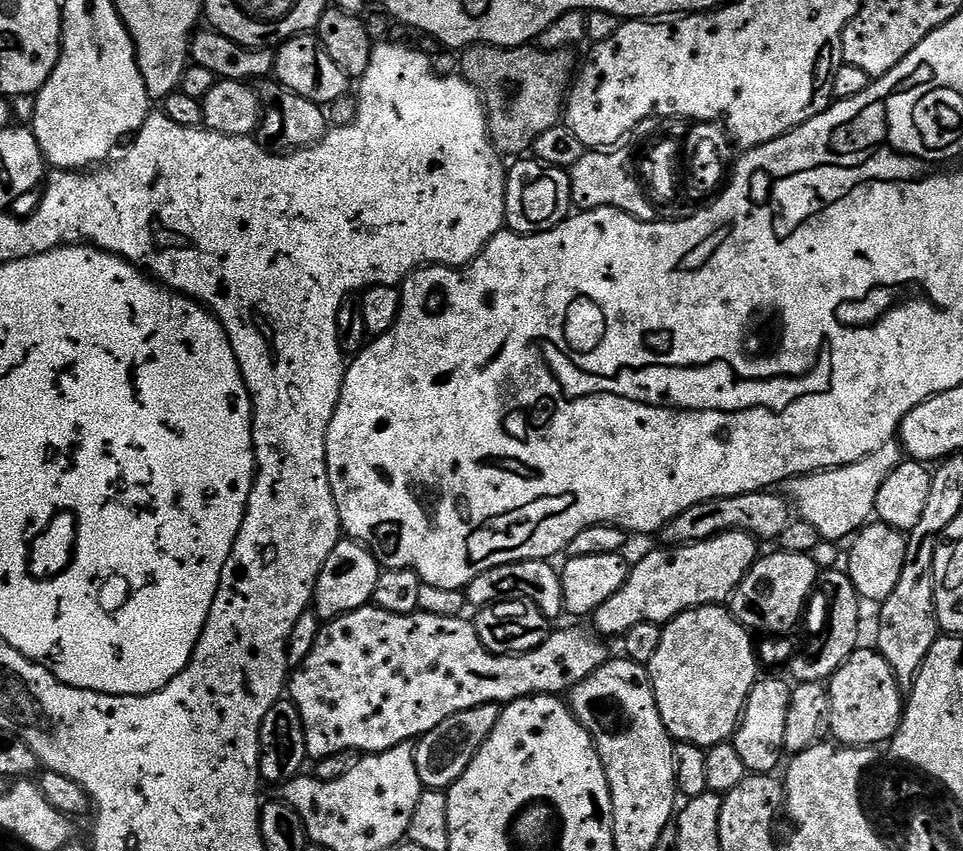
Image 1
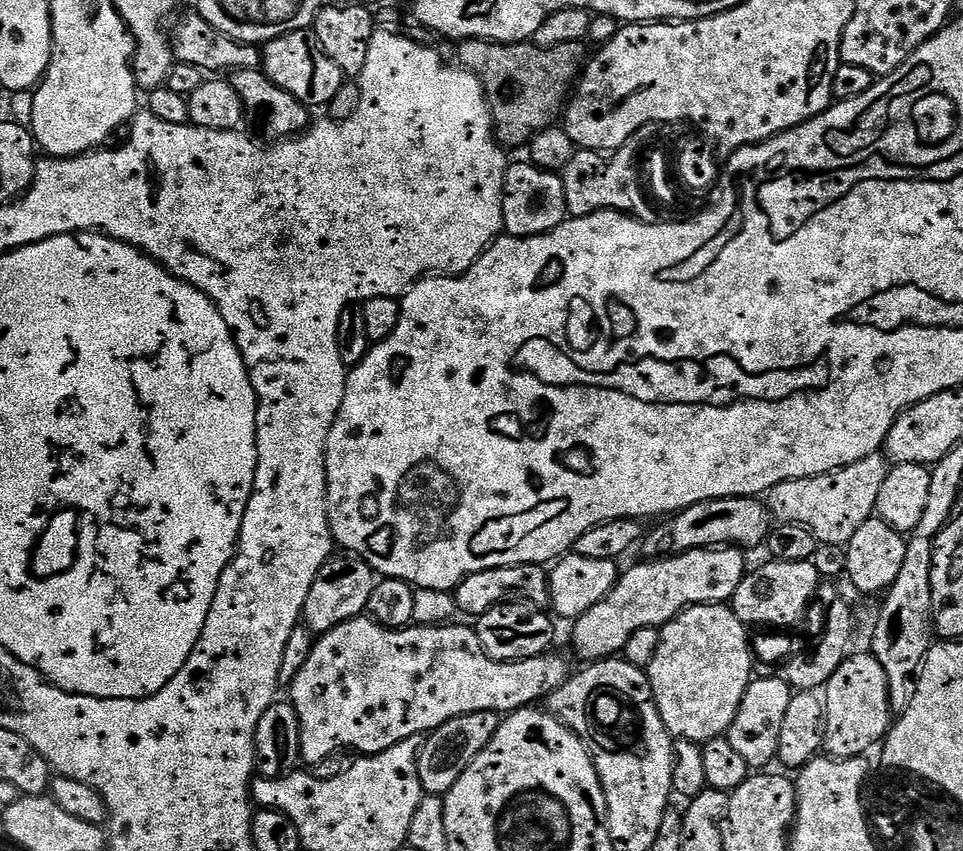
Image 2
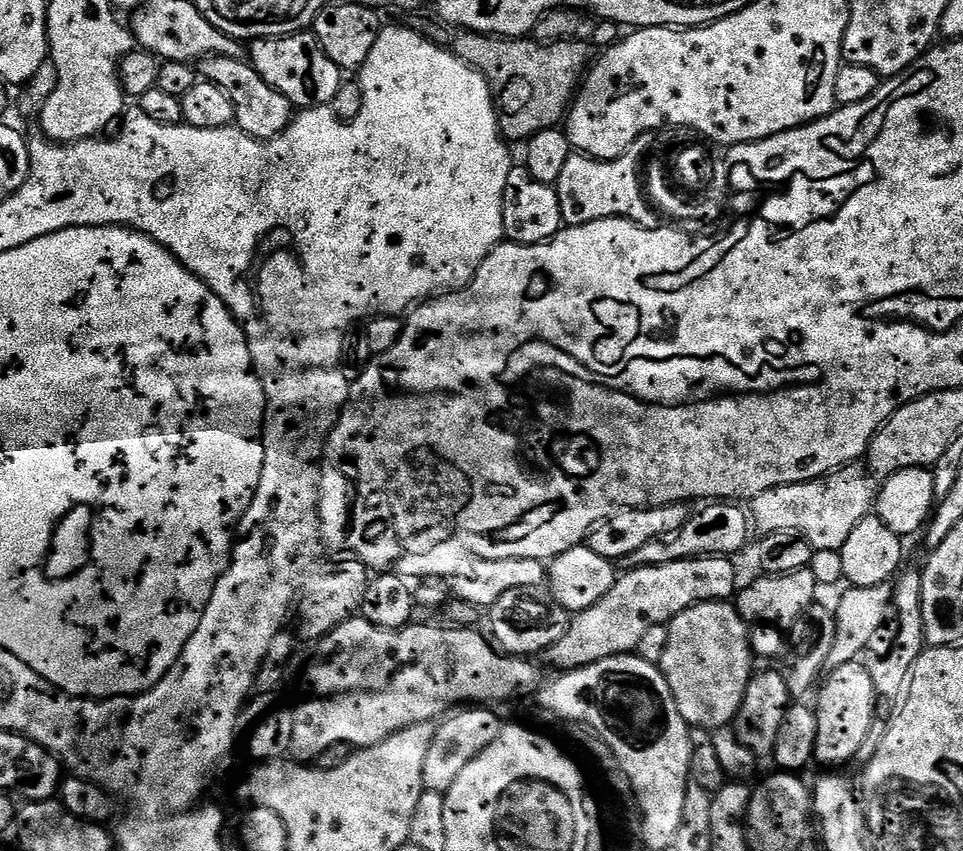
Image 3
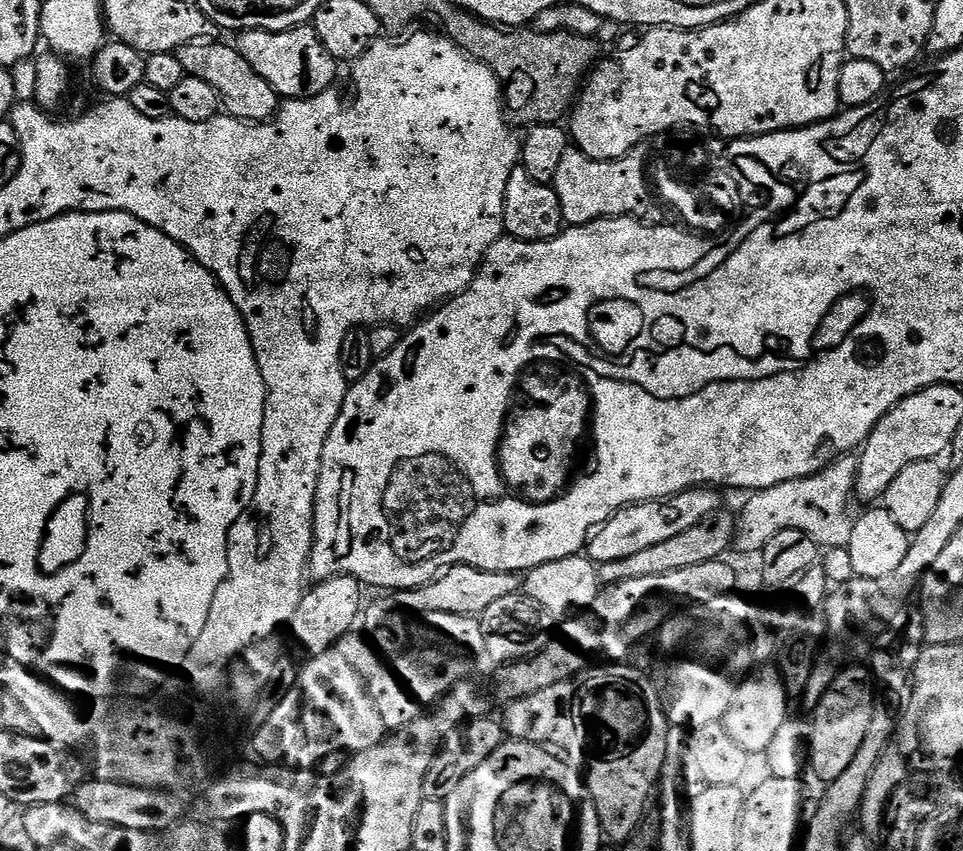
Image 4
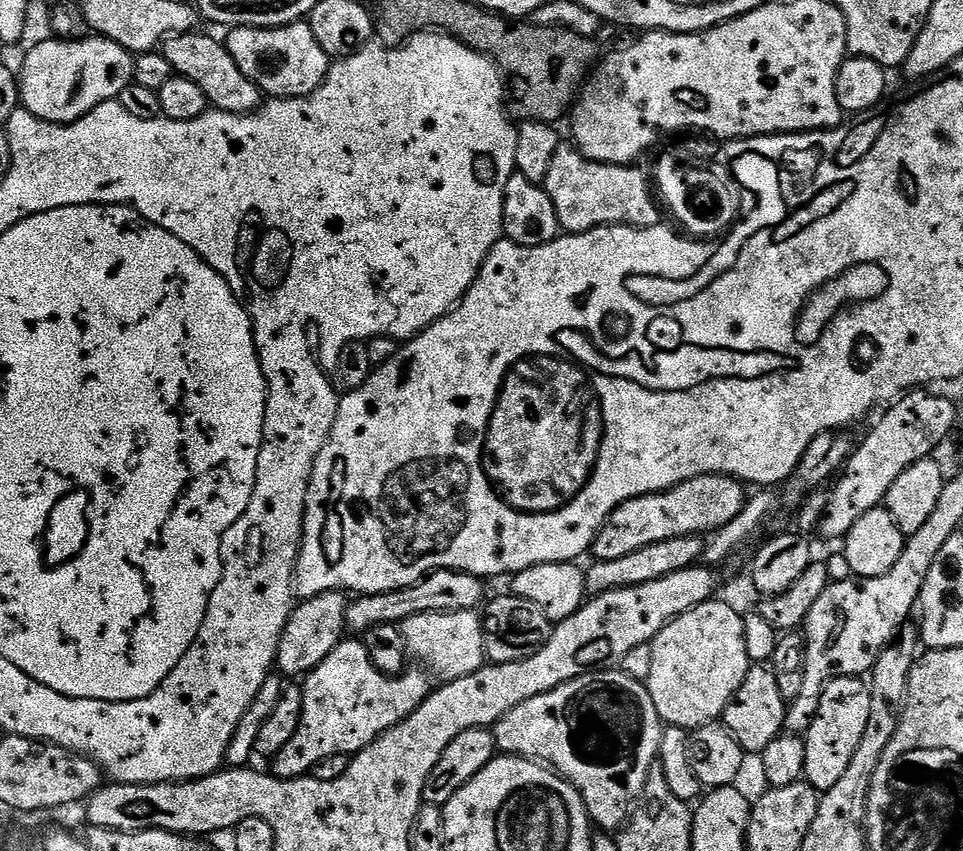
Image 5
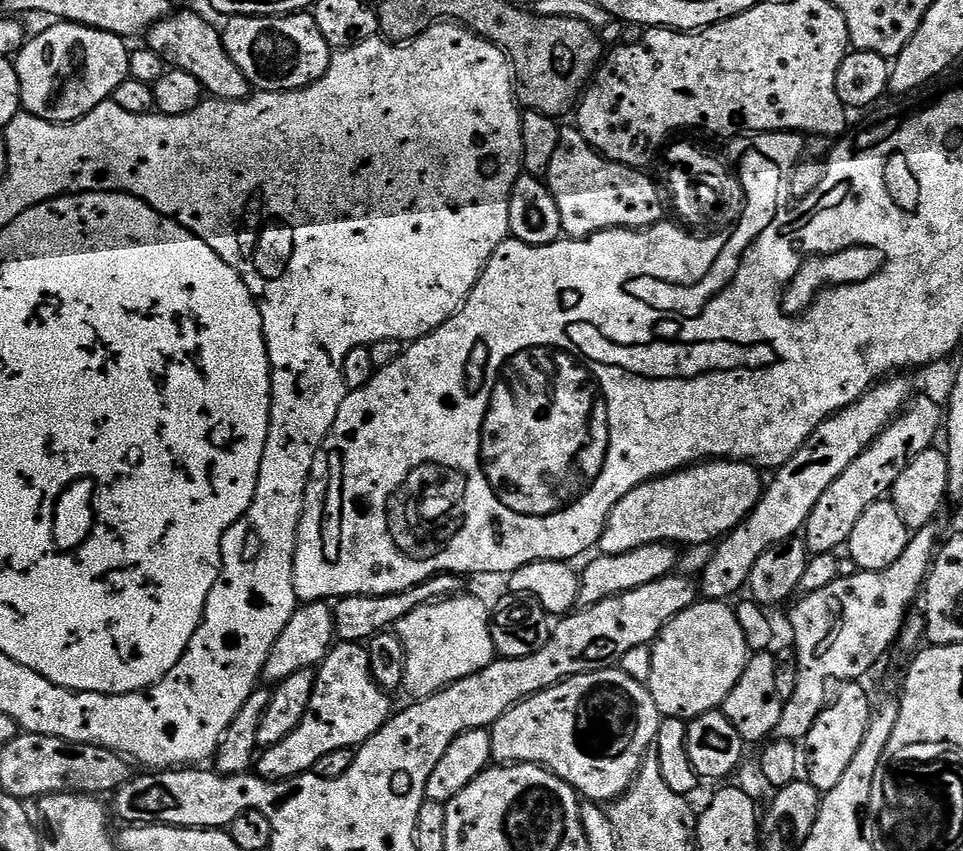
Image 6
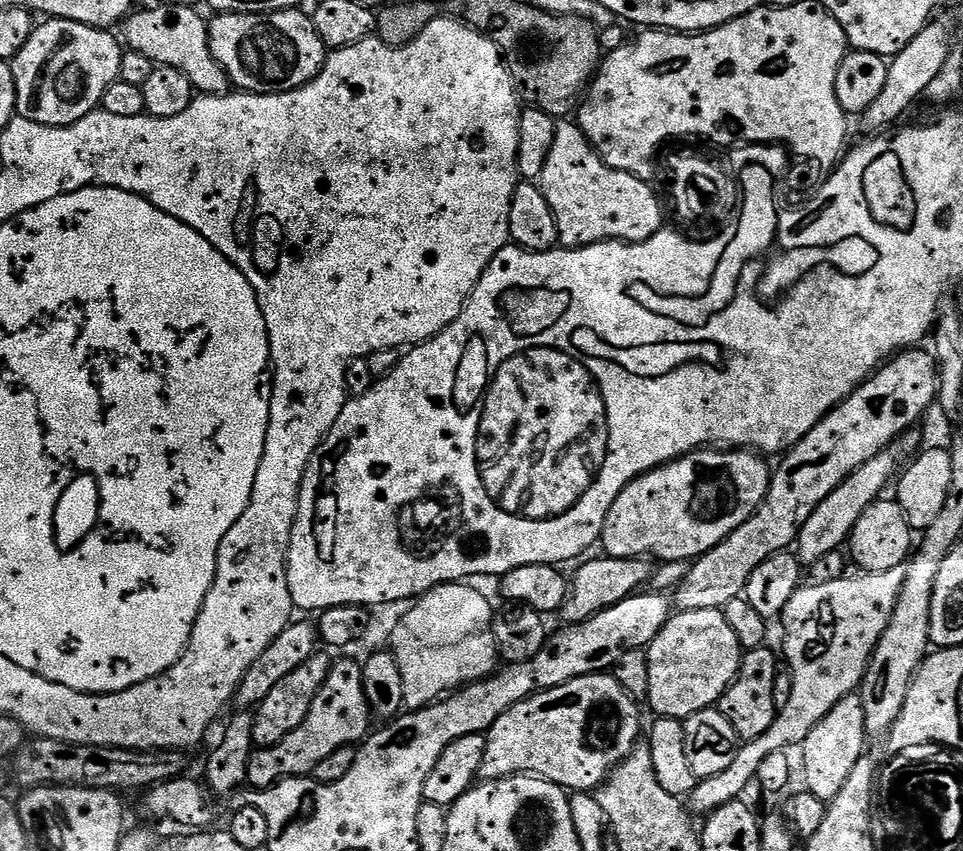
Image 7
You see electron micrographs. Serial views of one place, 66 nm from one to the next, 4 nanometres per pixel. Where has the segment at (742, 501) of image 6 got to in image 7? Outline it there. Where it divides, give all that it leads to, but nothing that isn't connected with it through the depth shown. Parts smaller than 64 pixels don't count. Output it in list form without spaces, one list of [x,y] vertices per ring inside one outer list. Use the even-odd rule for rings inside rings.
[[[709,446],[642,474],[614,498],[614,506],[606,514],[605,553],[611,558],[638,556],[659,562],[691,562],[706,554],[746,523],[766,498],[770,464],[768,468],[764,460],[752,450]]]

